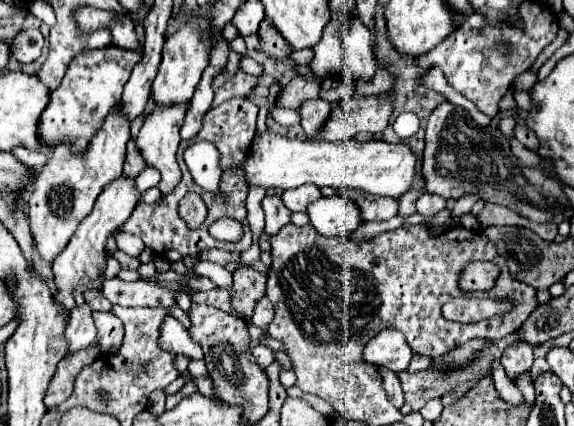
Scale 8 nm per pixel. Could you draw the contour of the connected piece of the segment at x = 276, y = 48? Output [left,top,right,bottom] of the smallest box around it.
[259,20,291,60]

